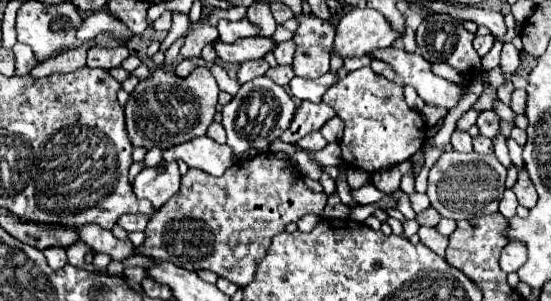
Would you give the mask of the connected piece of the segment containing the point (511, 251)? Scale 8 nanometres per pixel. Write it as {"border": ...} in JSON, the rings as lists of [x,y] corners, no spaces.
{"border":[[[509,242],[501,254],[501,268],[505,272],[517,272],[527,258],[527,250],[519,246],[519,242]]]}

